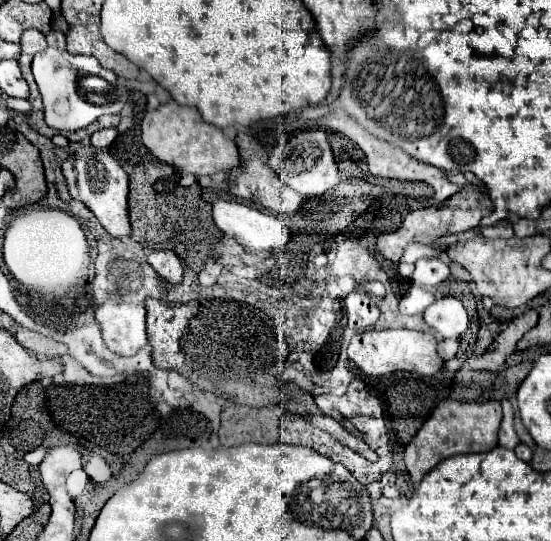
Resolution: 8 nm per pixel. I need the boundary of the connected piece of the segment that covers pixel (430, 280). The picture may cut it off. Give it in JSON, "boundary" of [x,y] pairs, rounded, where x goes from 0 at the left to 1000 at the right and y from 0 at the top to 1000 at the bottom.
{"boundary":[[[766,477],[755,484],[748,521],[762,529],[795,529],[817,510],[809,488],[799,488],[799,477]]]}

